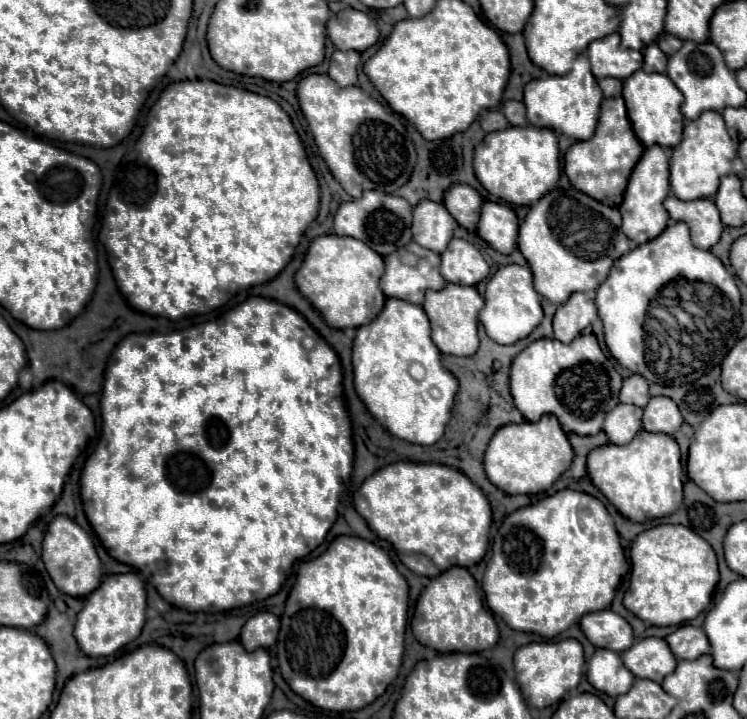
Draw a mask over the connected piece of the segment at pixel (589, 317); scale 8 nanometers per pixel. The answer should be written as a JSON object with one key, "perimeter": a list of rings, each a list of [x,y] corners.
{"perimeter":[[[574,293],[554,315],[554,337],[560,343],[570,343],[596,317],[594,299],[588,293]]]}

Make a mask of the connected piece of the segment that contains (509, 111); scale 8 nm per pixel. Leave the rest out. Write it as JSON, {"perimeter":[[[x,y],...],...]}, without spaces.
{"perimeter":[[[506,101],[502,113],[506,115],[510,125],[516,125],[516,127],[526,127],[528,125],[526,115],[524,115],[524,105],[520,101]]]}

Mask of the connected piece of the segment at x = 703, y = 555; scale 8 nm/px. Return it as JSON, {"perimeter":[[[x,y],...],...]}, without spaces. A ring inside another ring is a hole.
{"perimeter":[[[658,525],[642,531],[630,547],[630,587],[624,607],[650,625],[680,625],[698,617],[712,601],[718,561],[710,543],[684,525]],[[638,541],[638,547],[636,547]]]}

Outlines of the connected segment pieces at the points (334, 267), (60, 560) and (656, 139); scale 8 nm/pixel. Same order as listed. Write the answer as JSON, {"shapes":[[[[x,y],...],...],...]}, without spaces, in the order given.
{"shapes":[[[[322,235],[310,243],[304,263],[294,275],[294,281],[298,291],[314,305],[314,309],[332,329],[346,329],[362,327],[382,311],[386,303],[386,297],[378,285],[382,271],[382,257],[366,247],[366,243],[350,237]]],[[[58,515],[50,521],[44,543],[42,543],[42,561],[54,581],[54,585],[72,597],[86,597],[90,591],[94,591],[102,579],[100,559],[96,555],[94,543],[90,535],[70,517]]],[[[636,71],[630,75],[630,79],[624,81],[624,101],[626,101],[626,111],[628,119],[632,121],[634,133],[638,139],[642,139],[644,147],[660,145],[660,147],[676,147],[682,141],[682,127],[684,127],[684,117],[680,113],[682,105],[682,93],[678,87],[670,81],[668,75],[660,73],[646,73],[646,71]]]]}

